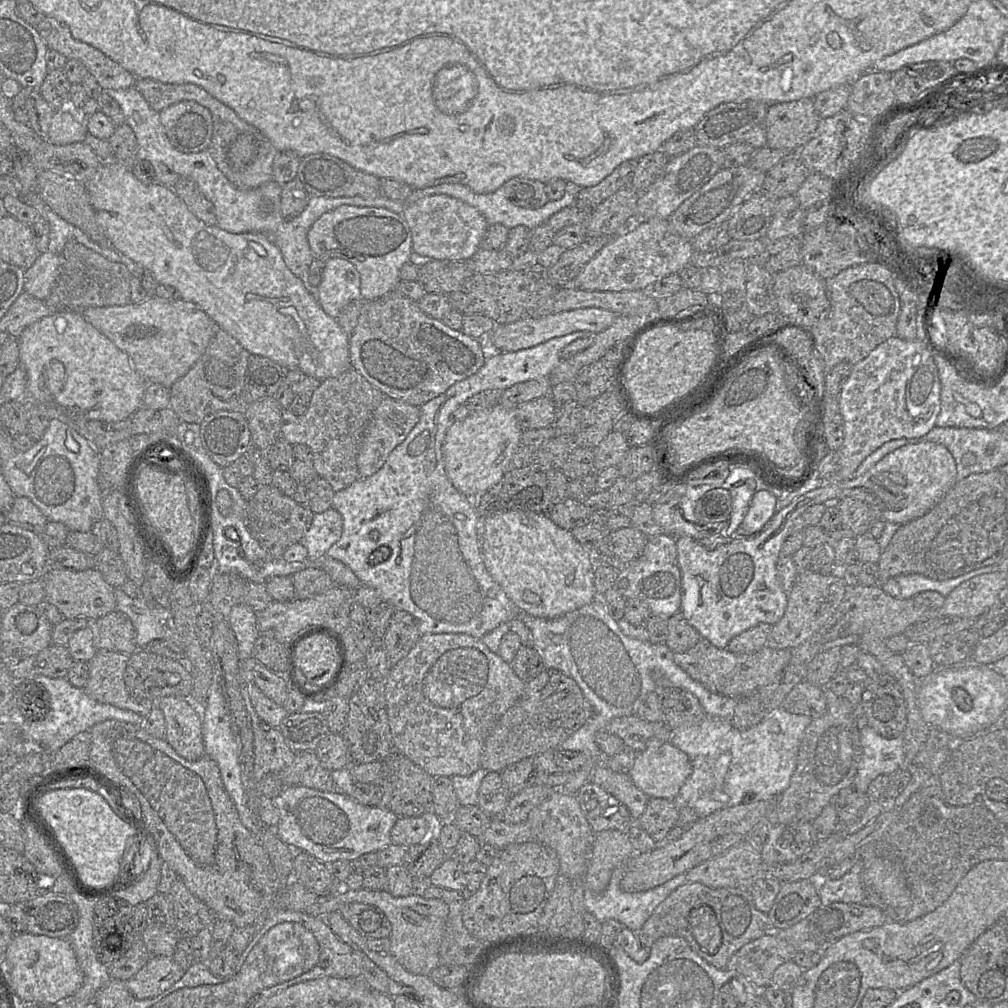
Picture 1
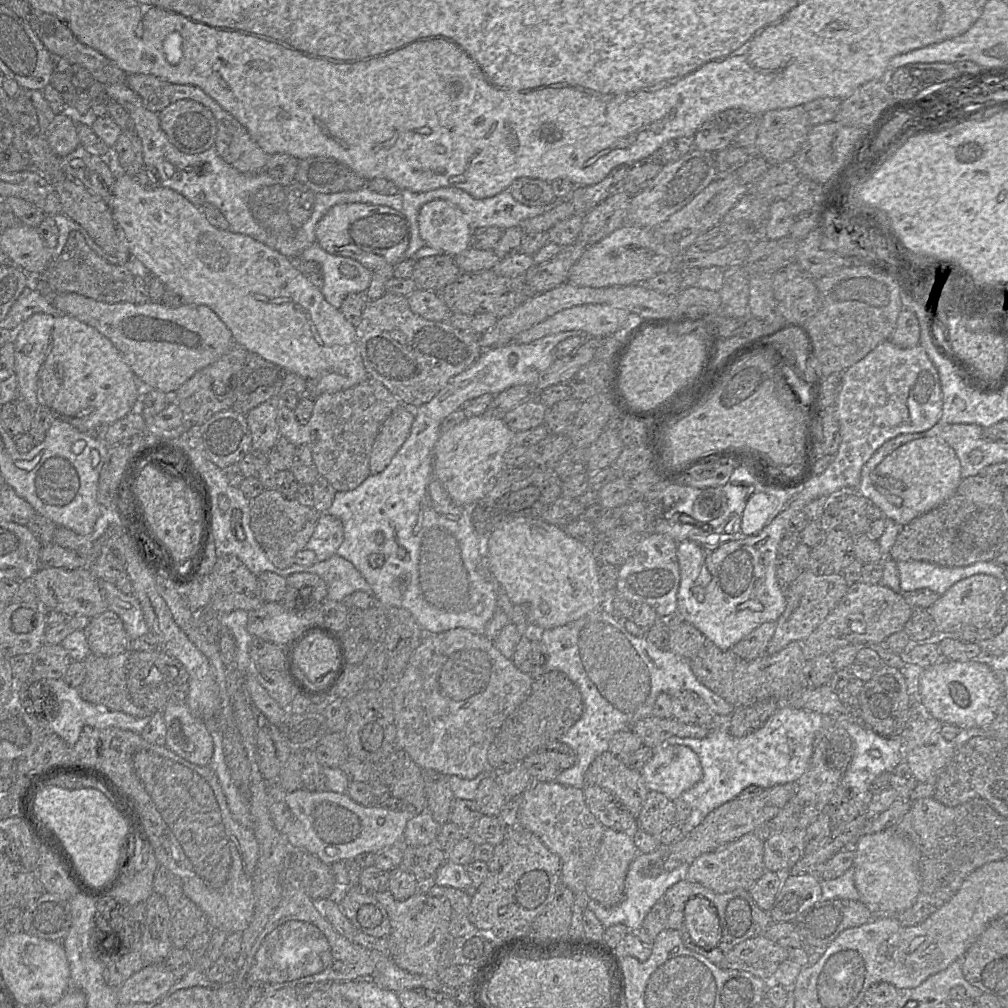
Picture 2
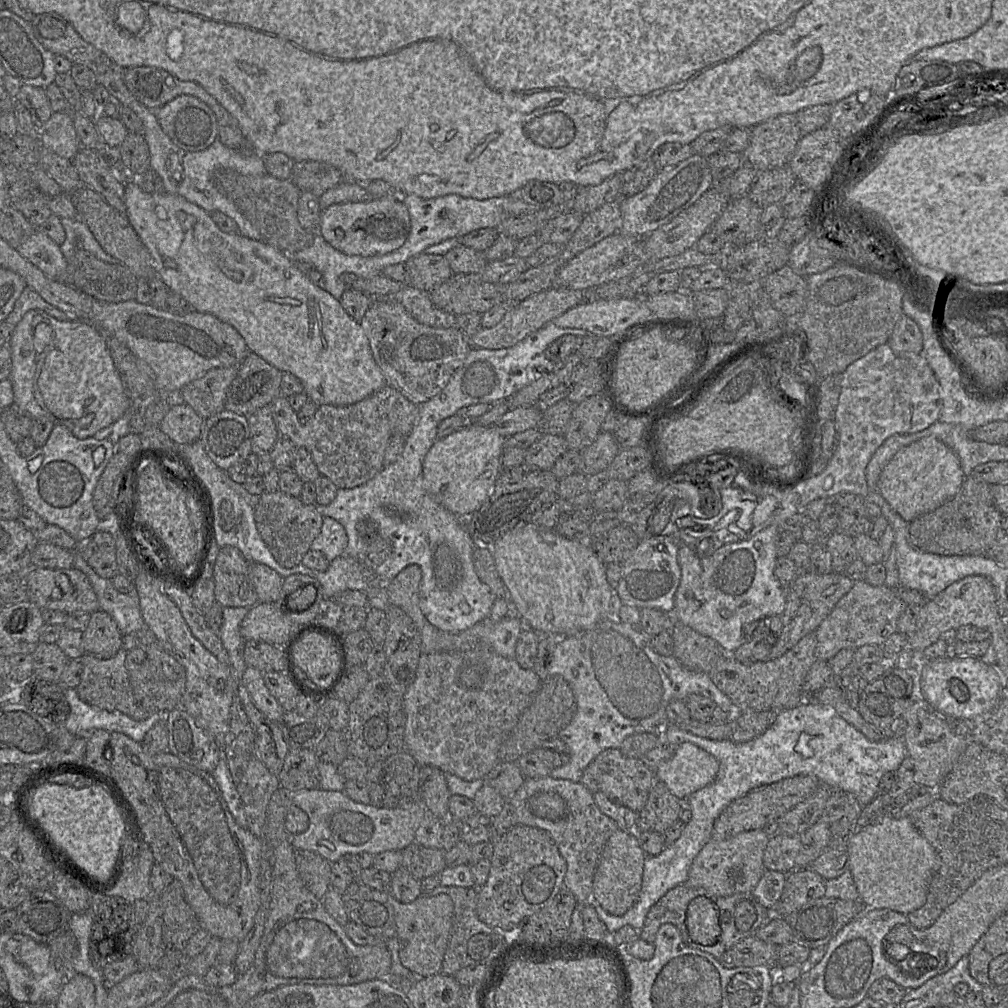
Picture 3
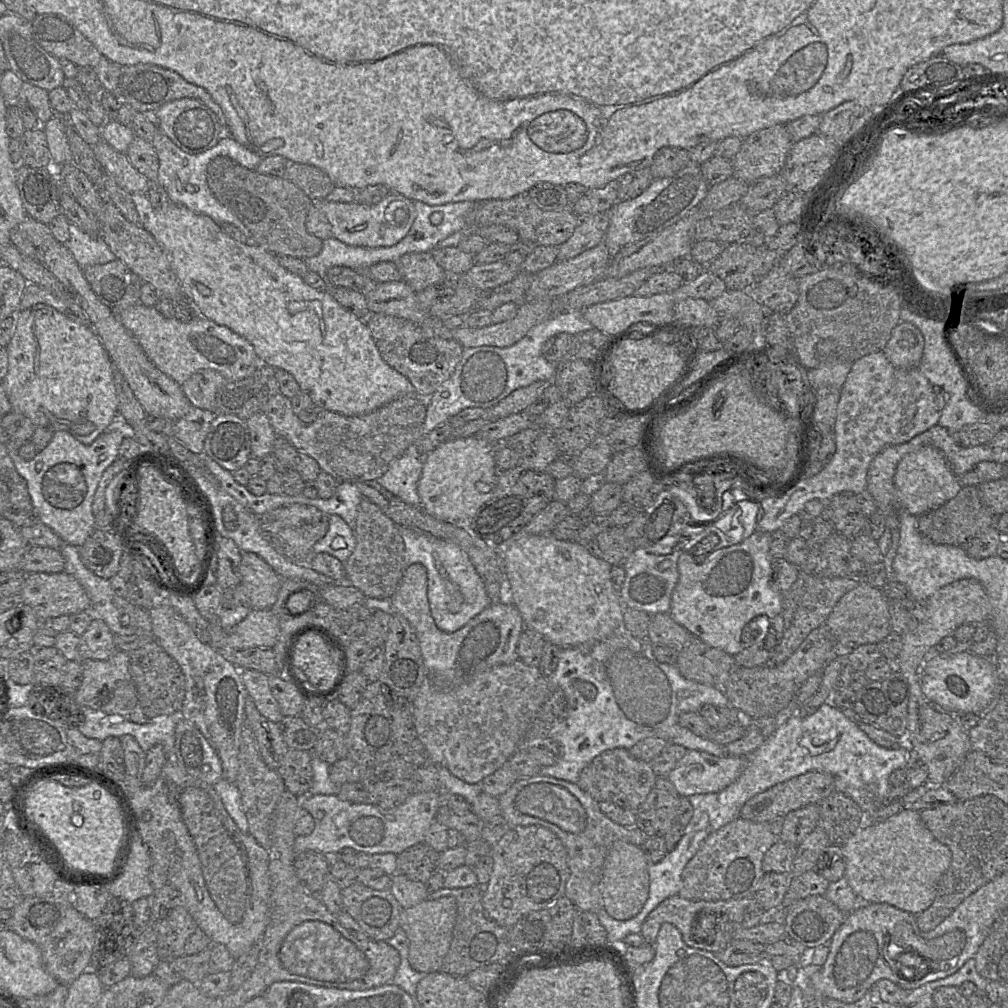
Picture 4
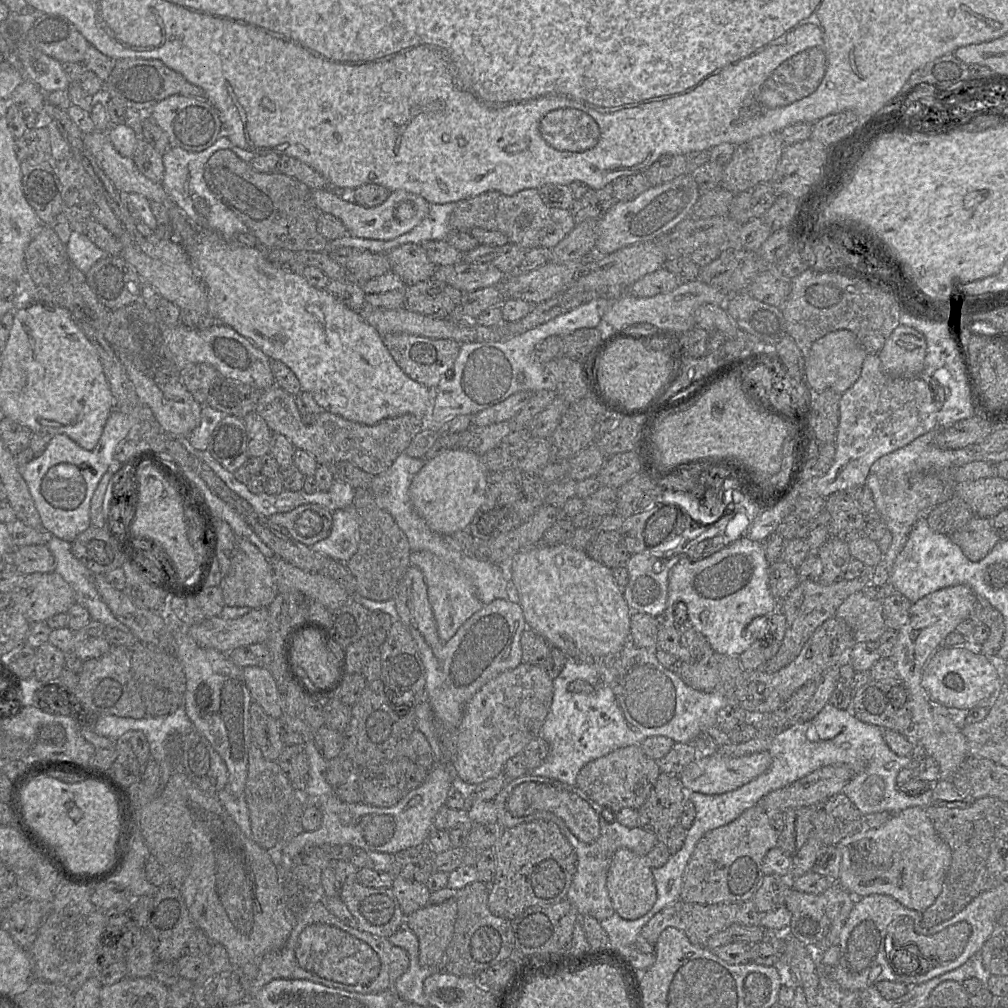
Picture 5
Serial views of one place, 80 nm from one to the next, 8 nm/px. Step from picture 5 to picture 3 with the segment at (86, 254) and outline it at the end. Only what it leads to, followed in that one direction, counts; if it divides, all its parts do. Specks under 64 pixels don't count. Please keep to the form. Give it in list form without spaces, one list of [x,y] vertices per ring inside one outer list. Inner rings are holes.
[[[61,218],[61,223],[65,229],[66,238],[60,248],[66,259],[72,258],[78,248],[89,251],[104,262],[120,263],[101,247],[89,227],[81,219]]]

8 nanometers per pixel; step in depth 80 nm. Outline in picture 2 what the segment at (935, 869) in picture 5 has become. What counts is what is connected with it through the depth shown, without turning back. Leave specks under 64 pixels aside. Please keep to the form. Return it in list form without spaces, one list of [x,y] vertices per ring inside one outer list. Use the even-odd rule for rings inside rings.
[[[887,829],[859,838],[854,847],[854,882],[860,896],[875,916],[897,915],[910,908],[921,888],[920,851],[911,839]]]

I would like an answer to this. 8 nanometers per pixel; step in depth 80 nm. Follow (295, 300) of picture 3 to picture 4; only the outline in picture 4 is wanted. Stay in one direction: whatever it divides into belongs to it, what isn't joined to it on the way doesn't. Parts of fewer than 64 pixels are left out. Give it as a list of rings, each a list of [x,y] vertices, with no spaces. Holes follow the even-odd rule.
[[[133,193],[131,197],[140,226],[168,253],[186,299],[203,317],[244,337],[263,364],[290,373],[317,408],[344,416],[360,416],[399,397],[414,394],[411,382],[381,357],[365,320],[344,308],[327,290],[312,288],[302,277],[283,268],[275,254],[264,248],[230,238],[218,223],[206,215],[173,202],[155,208],[143,193]]]

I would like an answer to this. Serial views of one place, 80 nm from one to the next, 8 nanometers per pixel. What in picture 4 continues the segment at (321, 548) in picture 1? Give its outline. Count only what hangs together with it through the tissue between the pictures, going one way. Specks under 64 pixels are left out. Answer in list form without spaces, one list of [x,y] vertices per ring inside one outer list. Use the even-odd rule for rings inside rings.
[[[338,515],[329,516],[326,535],[317,541],[312,552],[327,553],[345,563],[356,547],[354,530]]]

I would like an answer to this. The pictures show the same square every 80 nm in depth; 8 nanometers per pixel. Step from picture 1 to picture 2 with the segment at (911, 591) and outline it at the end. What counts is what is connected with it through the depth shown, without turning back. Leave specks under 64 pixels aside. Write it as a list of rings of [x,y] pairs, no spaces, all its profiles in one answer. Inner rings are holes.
[[[923,561],[897,563],[900,592],[929,589],[944,594],[955,583],[977,574],[992,575],[1005,583],[1003,570],[995,561],[977,562],[964,567],[944,567]]]

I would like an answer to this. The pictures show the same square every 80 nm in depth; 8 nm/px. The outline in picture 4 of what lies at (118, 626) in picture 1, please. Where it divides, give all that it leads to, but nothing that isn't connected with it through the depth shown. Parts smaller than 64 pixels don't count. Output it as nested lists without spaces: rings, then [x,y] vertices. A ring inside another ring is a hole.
[[[92,619],[87,629],[79,636],[79,659],[105,660],[115,651],[114,633],[103,620]]]

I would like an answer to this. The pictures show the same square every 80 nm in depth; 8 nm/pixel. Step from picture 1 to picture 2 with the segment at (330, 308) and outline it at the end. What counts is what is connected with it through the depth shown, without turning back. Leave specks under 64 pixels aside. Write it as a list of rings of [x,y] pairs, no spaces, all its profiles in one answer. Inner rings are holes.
[[[314,242],[310,247],[304,250],[303,253],[293,261],[295,261],[295,267],[296,262],[299,261],[316,261],[321,264],[322,275],[324,277],[324,283],[321,288],[321,292],[326,301],[337,309],[341,307],[343,300],[349,294],[366,292],[371,284],[373,277],[372,272],[361,265],[359,262],[348,257],[330,254],[323,250],[316,242]],[[342,265],[350,265],[355,267],[355,269],[357,270],[357,276],[355,276],[353,279],[348,278],[341,271]]]

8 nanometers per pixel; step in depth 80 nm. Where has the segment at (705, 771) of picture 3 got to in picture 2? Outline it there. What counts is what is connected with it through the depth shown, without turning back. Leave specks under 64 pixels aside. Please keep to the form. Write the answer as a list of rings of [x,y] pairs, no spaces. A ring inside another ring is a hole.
[[[667,743],[655,748],[652,757],[639,771],[649,791],[660,792],[674,802],[699,782],[703,775],[700,759],[691,748]]]

